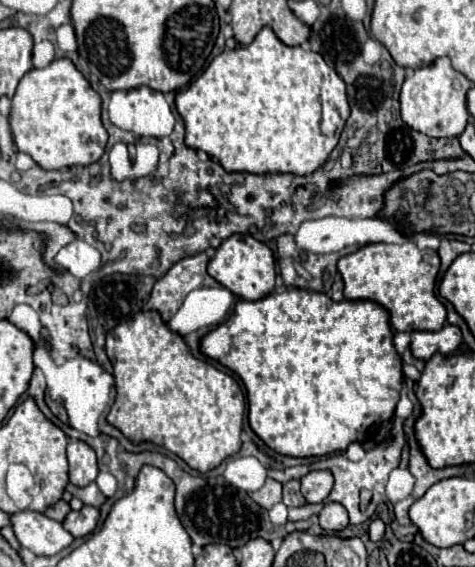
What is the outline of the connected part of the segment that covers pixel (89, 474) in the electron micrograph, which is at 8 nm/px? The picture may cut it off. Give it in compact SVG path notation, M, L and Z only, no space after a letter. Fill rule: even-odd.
M69 440L67 446L69 458L69 480L75 486L87 486L97 476L97 458L89 444L81 440Z

